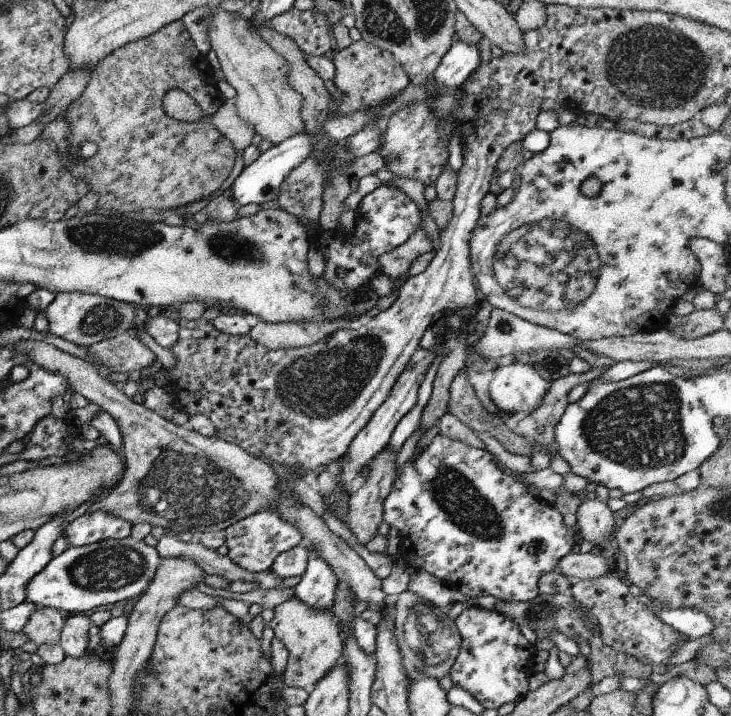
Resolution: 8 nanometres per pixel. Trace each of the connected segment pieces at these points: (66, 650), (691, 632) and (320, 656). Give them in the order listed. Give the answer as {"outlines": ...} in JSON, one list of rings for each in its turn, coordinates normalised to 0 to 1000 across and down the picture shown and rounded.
{"outlines":[[[[100,858],[88,866],[83,880],[81,902],[89,918],[98,918],[105,922],[118,913],[120,891],[119,881],[126,872],[119,860]]],[[[888,846],[888,849],[889,849],[891,852],[893,852],[893,855],[897,858],[897,860],[899,860],[910,873],[918,874],[918,877],[921,877],[921,880],[923,880],[925,883],[929,883],[932,887],[936,887],[937,890],[943,891],[943,894],[953,892],[953,891],[956,891],[956,890],[959,890],[959,888],[969,887],[969,885],[973,884],[974,878],[977,877],[977,876],[975,876],[975,872],[974,872],[974,867],[970,865],[970,860],[966,860],[959,852],[955,852],[955,851],[947,851],[945,848],[938,848],[938,849],[926,849],[926,851],[910,851],[910,849],[908,849],[908,851],[906,851],[906,852],[895,852],[895,851],[892,851],[889,846]]],[[[401,832],[376,846],[368,876],[375,890],[387,897],[394,912],[391,930],[384,941],[391,958],[424,962],[466,922],[471,897],[462,869],[450,851],[424,849]]]]}

